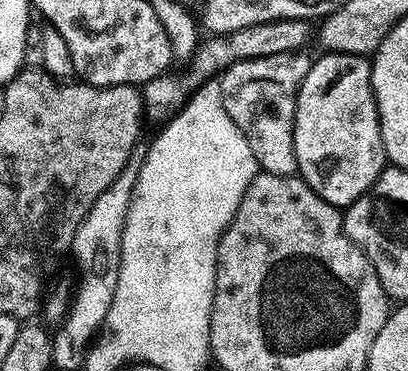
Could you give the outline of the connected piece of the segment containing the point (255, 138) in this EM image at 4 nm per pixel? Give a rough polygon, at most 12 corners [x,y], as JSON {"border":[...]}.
{"border":[[306,53],[240,59],[224,109],[268,175],[297,172]]}

